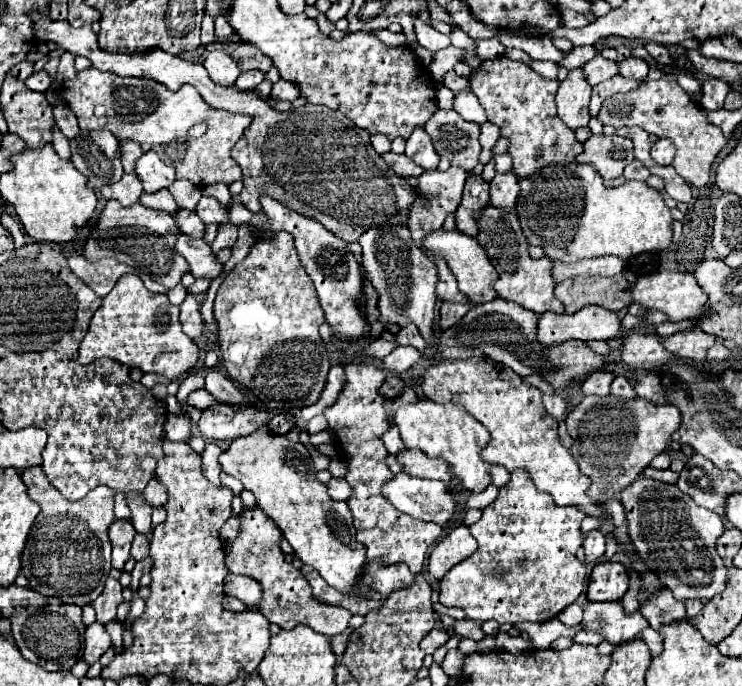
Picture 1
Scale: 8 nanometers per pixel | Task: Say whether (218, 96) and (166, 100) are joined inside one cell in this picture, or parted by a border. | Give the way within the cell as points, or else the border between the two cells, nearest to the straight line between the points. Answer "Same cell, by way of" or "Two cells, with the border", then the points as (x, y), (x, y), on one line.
Two cells, with the border (135, 77), (156, 81), (164, 85), (169, 91), (178, 91), (183, 85), (192, 85), (197, 89), (207, 105), (233, 113), (247, 114), (252, 118)

